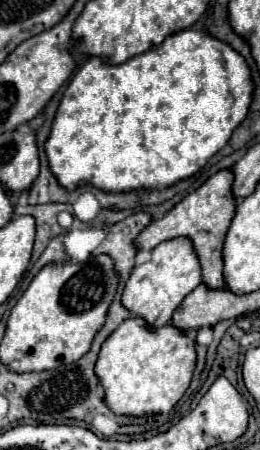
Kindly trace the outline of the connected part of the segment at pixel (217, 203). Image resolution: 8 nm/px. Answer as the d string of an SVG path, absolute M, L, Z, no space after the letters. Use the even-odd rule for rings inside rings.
M228 168L210 176L198 190L184 196L164 218L154 220L146 230L142 230L142 234L136 238L138 248L146 250L176 236L190 236L202 264L202 282L208 288L224 288L222 250L224 250L224 240L230 230L230 222L236 214L236 204L238 204L232 192L232 184L234 184L234 174Z

